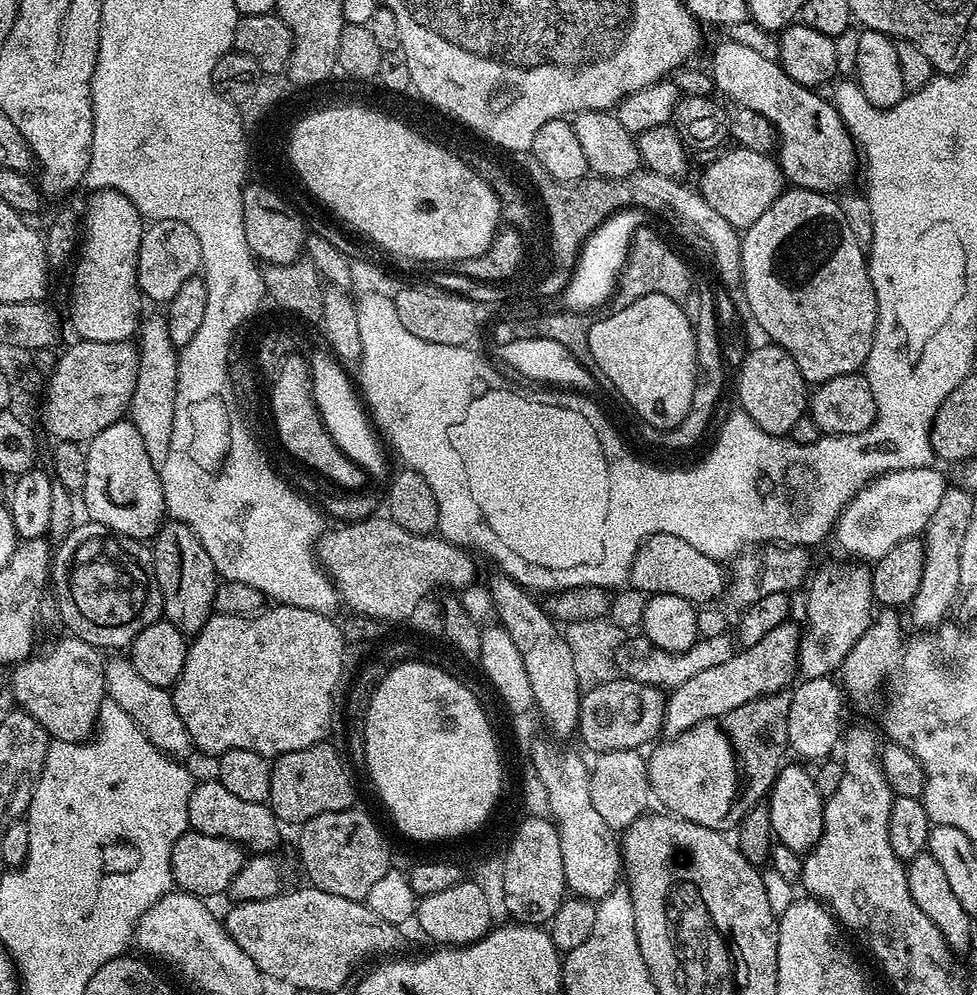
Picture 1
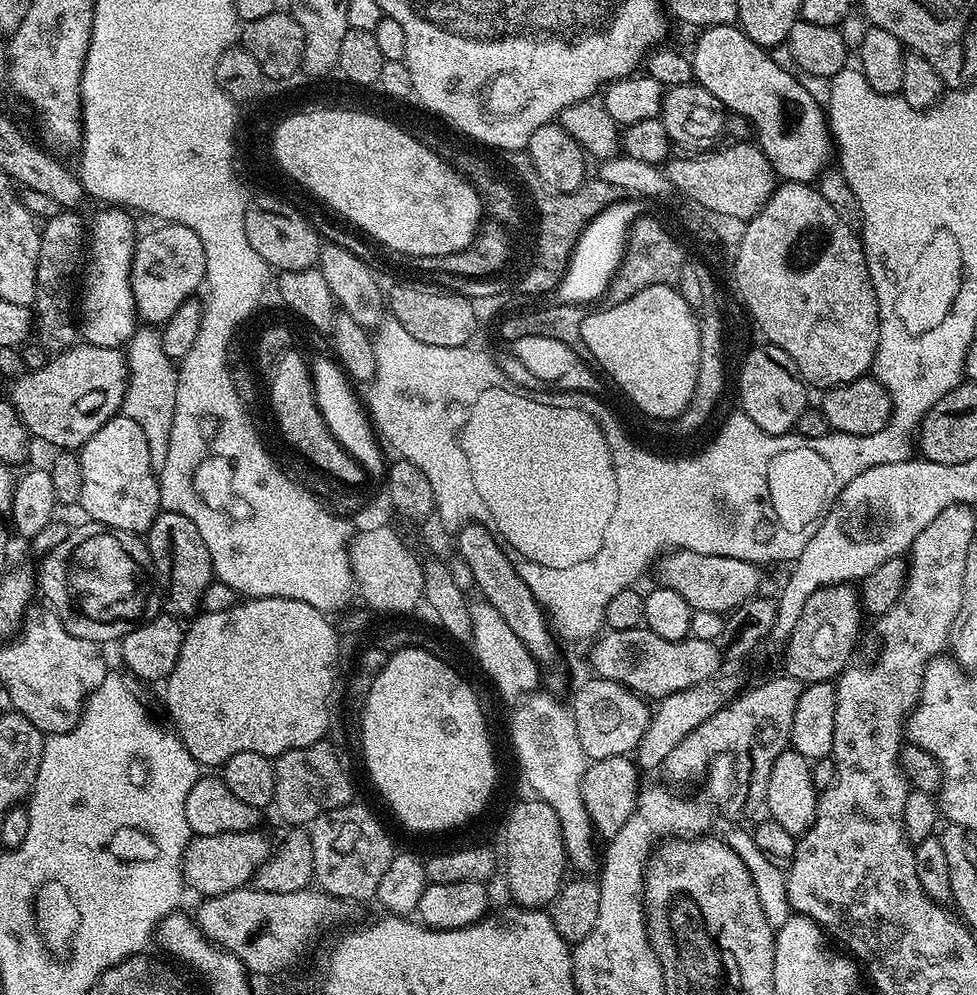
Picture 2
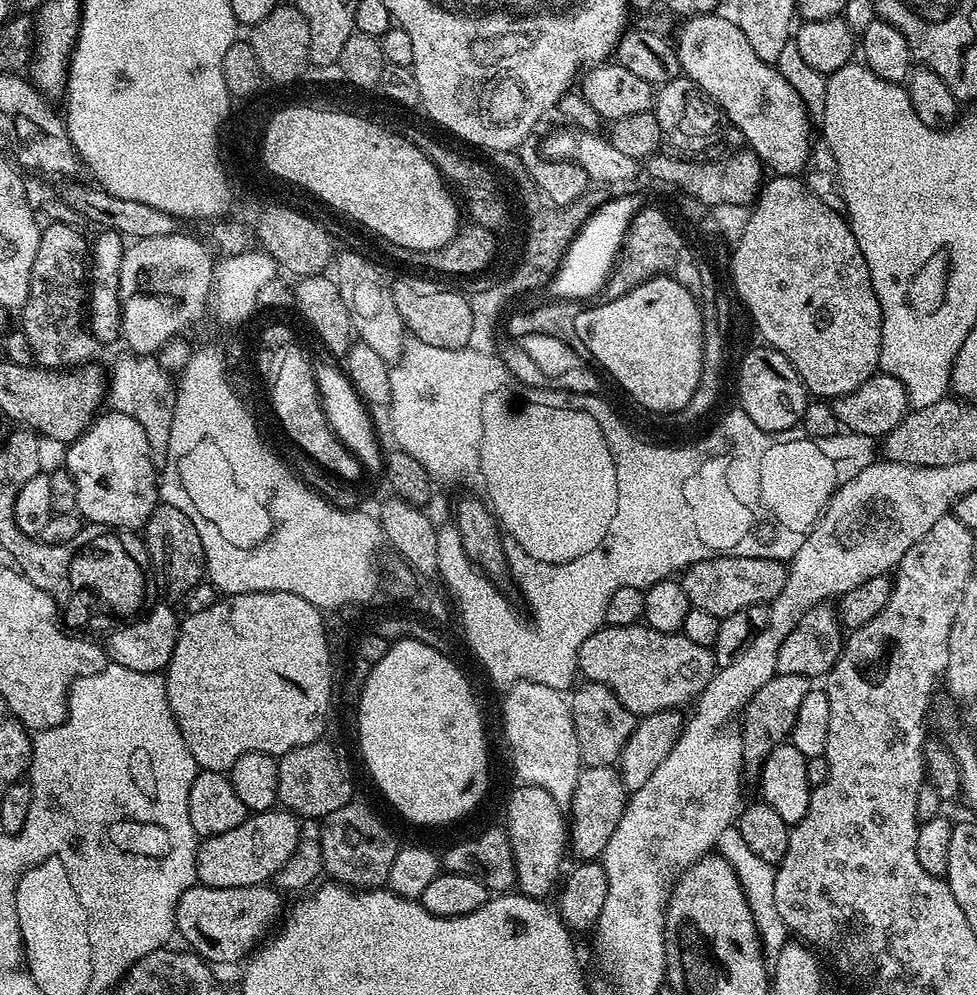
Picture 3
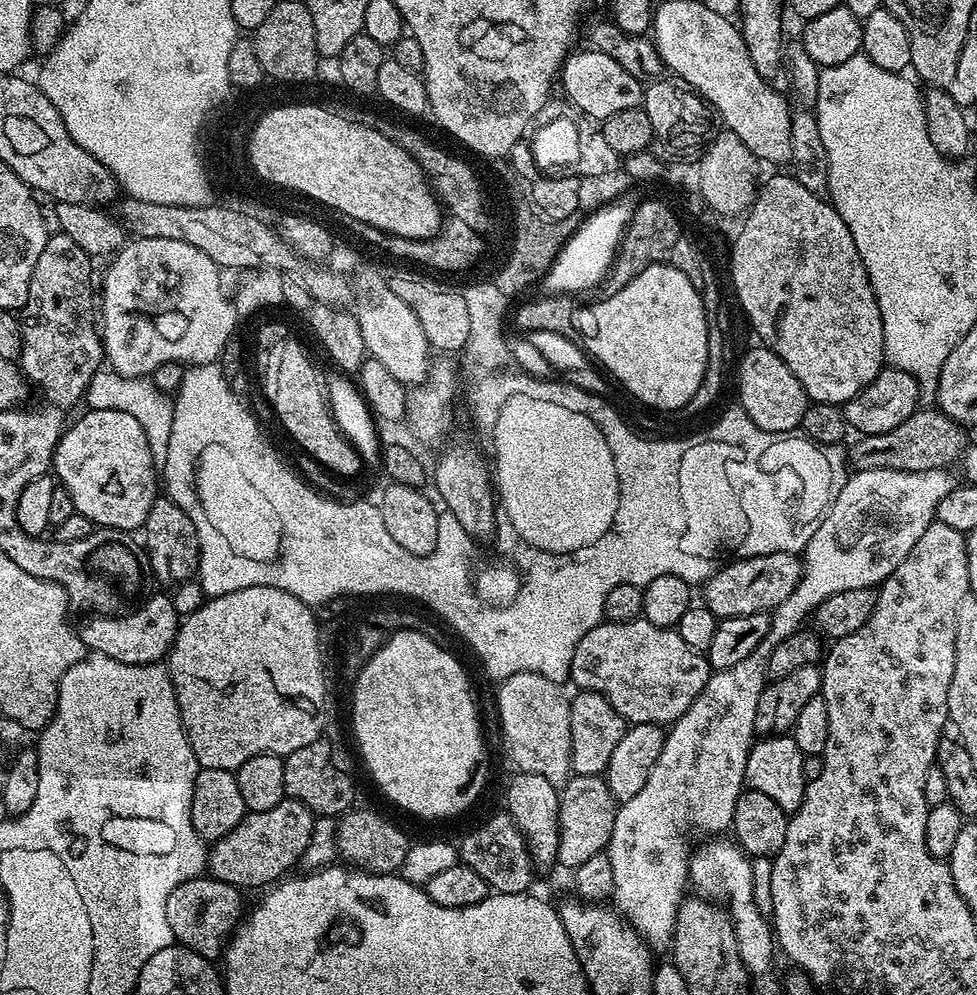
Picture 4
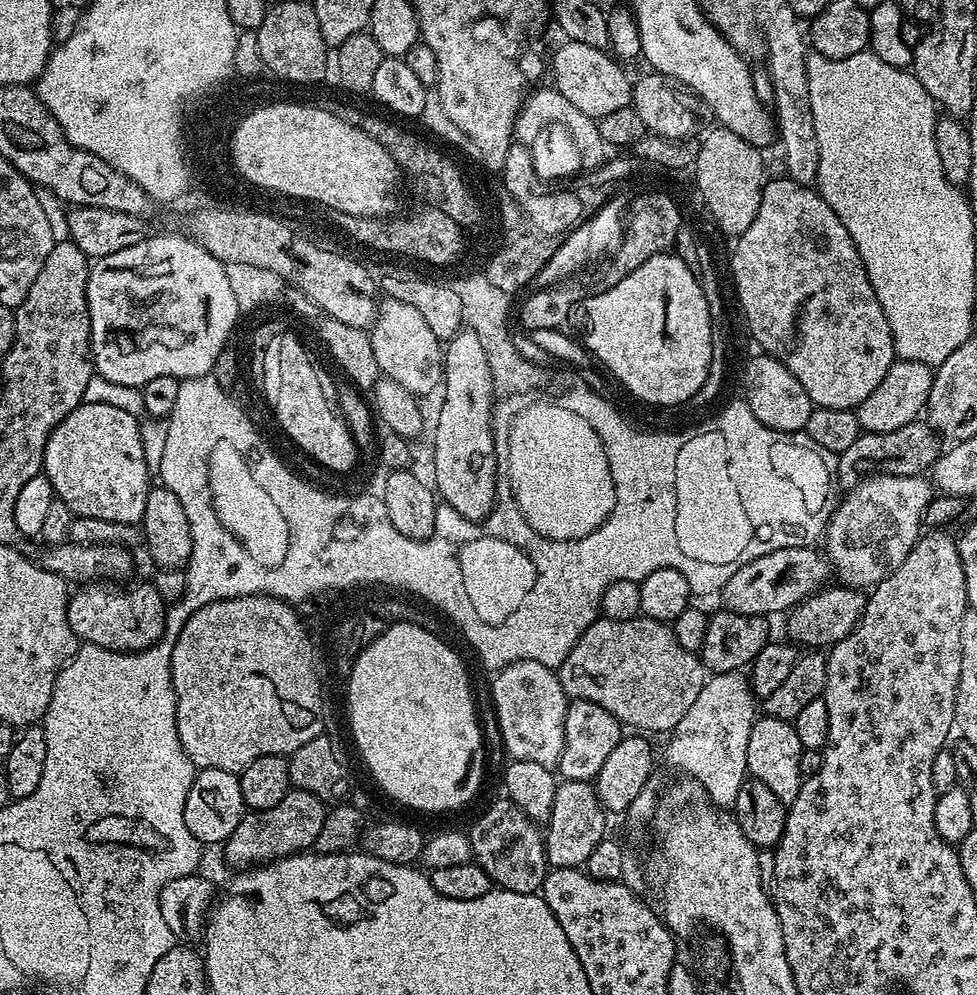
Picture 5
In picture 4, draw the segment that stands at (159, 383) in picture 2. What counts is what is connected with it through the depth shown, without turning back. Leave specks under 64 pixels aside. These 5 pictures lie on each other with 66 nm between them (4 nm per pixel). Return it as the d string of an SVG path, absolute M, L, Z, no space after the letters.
M111 370L98 371L88 383L84 402L89 409L117 410L137 419L150 444L151 460L156 470L164 470L173 429L173 401L167 393L158 390L149 377L120 376Z

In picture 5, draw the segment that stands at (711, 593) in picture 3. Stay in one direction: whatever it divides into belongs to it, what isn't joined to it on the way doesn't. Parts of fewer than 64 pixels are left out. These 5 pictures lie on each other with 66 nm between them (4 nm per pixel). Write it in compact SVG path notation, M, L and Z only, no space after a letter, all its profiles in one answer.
M790 546L782 550L770 550L770 554L754 558L754 562L741 564L738 574L724 583L723 607L729 612L755 616L771 617L772 612L787 613L813 592L825 587L829 583L828 575L833 575L834 569L827 555L816 550L812 546Z

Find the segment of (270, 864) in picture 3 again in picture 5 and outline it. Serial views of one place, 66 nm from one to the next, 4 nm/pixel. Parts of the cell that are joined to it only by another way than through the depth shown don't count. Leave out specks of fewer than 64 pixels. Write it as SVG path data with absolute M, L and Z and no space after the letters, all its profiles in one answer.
M292 788L286 798L282 798L278 806L270 806L270 810L245 811L234 834L230 834L230 838L224 841L222 851L236 870L247 870L281 860L283 856L295 856L315 845L325 815L326 805L323 800L301 788Z

